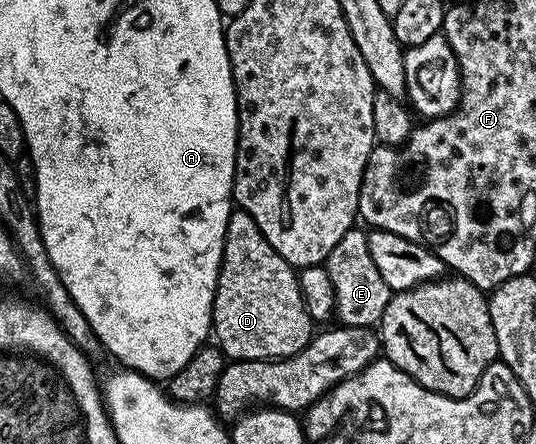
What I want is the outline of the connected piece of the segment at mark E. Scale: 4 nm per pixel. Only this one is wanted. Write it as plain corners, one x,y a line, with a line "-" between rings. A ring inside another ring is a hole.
353,226
333,246
328,254
325,267
329,278
333,278
333,294
335,295
335,316
343,326
378,325
385,314
385,306
389,306
393,295
389,286
385,286
385,278
381,278
381,270
377,270
377,262
373,262
373,254
369,254
367,232
362,227

